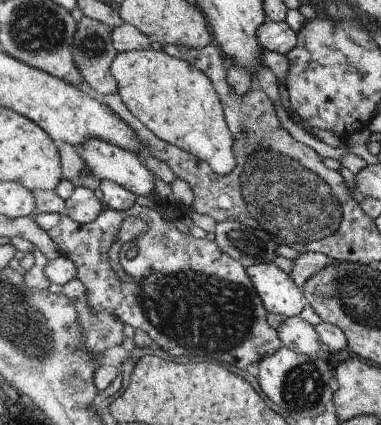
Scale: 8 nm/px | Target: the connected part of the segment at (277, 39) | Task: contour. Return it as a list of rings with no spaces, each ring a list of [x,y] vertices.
[[[265,20],[255,32],[257,43],[263,50],[286,54],[297,43],[297,34],[287,22]]]

